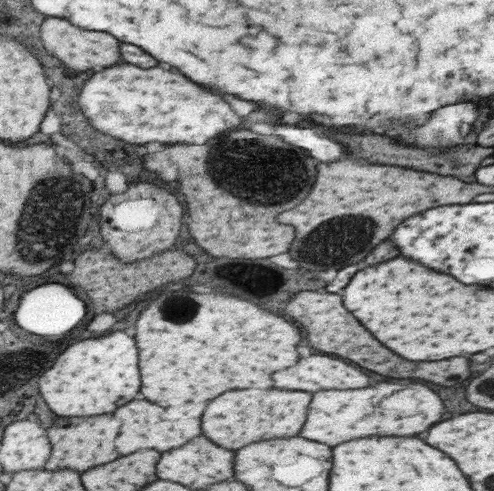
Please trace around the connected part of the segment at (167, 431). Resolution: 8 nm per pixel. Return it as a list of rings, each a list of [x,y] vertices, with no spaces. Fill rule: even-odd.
[[[128,406],[128,410],[120,412],[120,414],[126,414],[126,416],[118,416],[118,418],[126,418],[130,422],[124,422],[124,436],[120,436],[120,454],[122,456],[128,456],[136,450],[146,450],[146,448],[154,448],[158,452],[166,452],[166,450],[172,450],[172,448],[178,448],[182,444],[186,444],[188,440],[196,438],[202,434],[200,430],[200,420],[195,418],[179,419],[176,420],[176,426],[170,426],[170,420],[162,420],[160,415],[165,413],[165,410],[144,410],[140,406],[140,410],[134,410],[134,406]]]

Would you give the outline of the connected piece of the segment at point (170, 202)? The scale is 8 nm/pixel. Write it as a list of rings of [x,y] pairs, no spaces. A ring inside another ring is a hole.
[[[164,188],[156,190],[128,190],[126,194],[120,196],[110,196],[108,202],[100,208],[100,228],[102,228],[102,238],[105,244],[111,248],[111,253],[123,262],[145,262],[152,256],[172,248],[180,234],[182,226],[182,214],[184,208],[178,202],[174,194],[168,194]]]

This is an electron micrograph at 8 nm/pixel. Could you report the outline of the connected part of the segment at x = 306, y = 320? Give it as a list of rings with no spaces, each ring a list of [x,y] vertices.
[[[298,292],[284,310],[286,316],[292,316],[296,322],[302,324],[306,338],[316,350],[322,350],[326,354],[338,354],[344,358],[350,358],[352,362],[360,364],[362,368],[368,368],[376,374],[390,376],[390,378],[420,378],[434,384],[440,384],[442,378],[454,378],[454,376],[468,376],[468,360],[462,356],[440,360],[440,362],[408,362],[400,356],[396,356],[392,350],[384,348],[380,342],[376,342],[370,332],[358,324],[358,320],[344,308],[342,298],[338,294],[318,294],[318,292]]]

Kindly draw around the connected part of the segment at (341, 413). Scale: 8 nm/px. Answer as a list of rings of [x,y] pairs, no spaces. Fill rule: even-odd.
[[[378,382],[360,390],[320,390],[309,404],[307,419],[299,432],[306,440],[328,446],[366,436],[416,436],[442,420],[444,406],[436,392],[424,384],[406,382]]]

